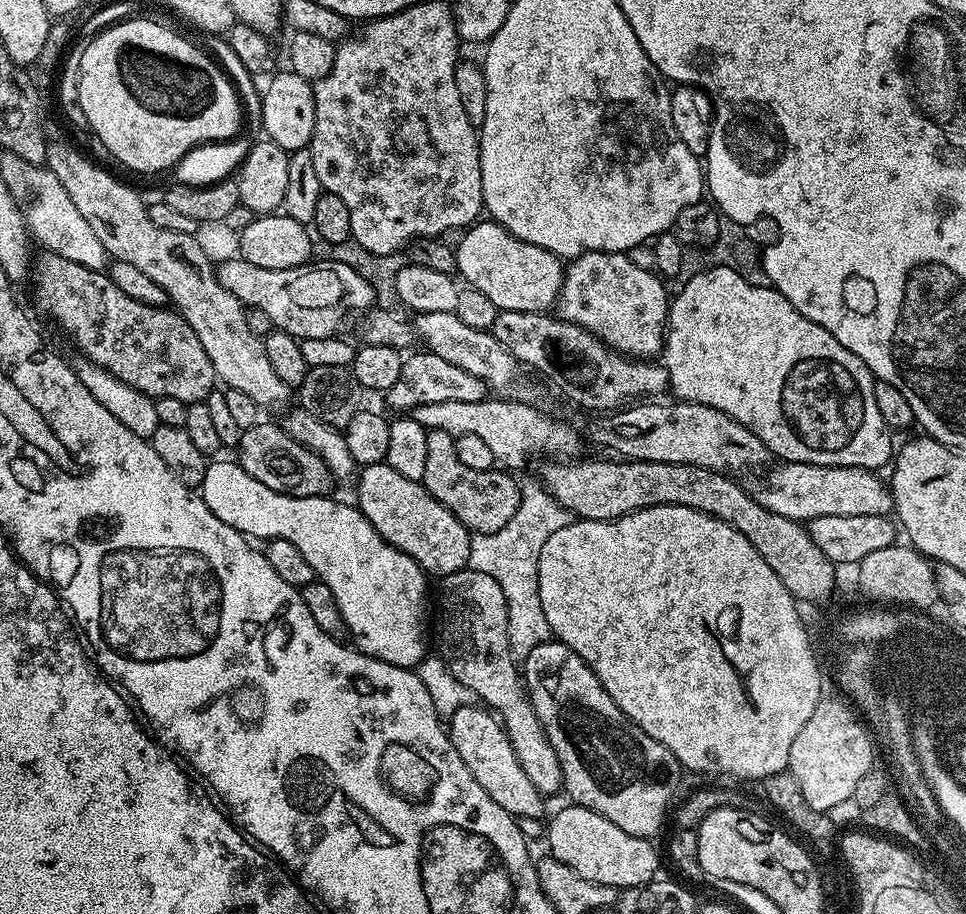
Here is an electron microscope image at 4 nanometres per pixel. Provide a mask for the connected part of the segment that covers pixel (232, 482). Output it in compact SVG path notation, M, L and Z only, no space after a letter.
M213 459L198 492L204 497L208 509L235 532L264 532L265 541L286 538L286 542L291 542L306 557L306 562L310 562L318 579L330 586L331 592L334 593L334 602L338 602L344 627L349 633L353 632L351 643L357 652L373 656L382 662L390 662L399 668L415 669L420 661L425 659L426 652L420 639L424 636L426 573L414 562L414 558L383 540L378 530L374 530L374 526L370 526L368 519L360 513L359 507L332 500L331 495L291 496L275 492L270 490L270 486L262 486L258 478L246 474L246 470L235 459Z

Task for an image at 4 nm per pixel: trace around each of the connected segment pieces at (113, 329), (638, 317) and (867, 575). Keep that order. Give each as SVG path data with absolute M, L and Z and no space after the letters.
M44 250L34 260L30 272L30 285L36 291L36 304L69 336L76 340L76 348L85 360L93 360L98 366L112 372L114 378L134 386L142 394L153 398L178 398L182 403L198 404L207 401L217 383L214 366L210 358L206 358L206 350L202 350L202 342L198 342L198 334L186 322L179 312L165 306L155 308L146 306L130 294L122 294L112 281L107 271L95 272L86 266L78 266L78 262L70 262L70 258L62 258L58 254Z
M584 252L564 269L558 315L597 336L613 352L633 358L656 358L664 346L670 303L670 292L663 283L655 271L636 265L628 254Z
M897 542L886 546L886 550L874 550L874 554L866 554L866 558L862 558L858 567L855 569L856 580L860 583L860 588L869 596L869 601L883 602L888 606L911 606L916 610L928 610L932 603L940 600L940 591L938 590L938 582L936 581L936 570L933 561L927 556L917 552L915 548L907 543Z

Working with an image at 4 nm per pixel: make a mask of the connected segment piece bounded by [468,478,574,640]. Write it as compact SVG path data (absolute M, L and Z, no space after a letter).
M532 478L520 484L520 505L506 526L490 534L477 532L473 535L468 567L490 574L490 578L502 586L508 611L508 632L528 632L528 636L553 639L550 622L546 622L542 598L538 594L538 554L542 554L546 538L550 538L554 530L562 530L562 526L571 524L573 519L572 513L552 497L539 479Z

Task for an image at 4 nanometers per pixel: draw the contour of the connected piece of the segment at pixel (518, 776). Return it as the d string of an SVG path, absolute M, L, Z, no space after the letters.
M472 704L462 705L453 714L452 721L446 724L448 737L452 739L454 750L458 750L458 758L466 762L466 770L474 774L478 786L482 786L490 798L501 802L513 800L517 808L515 811L526 818L543 817L545 797L541 796L534 782L530 782L522 766L518 766L518 754L514 754L514 746L510 746L510 738L505 734L503 724L489 709Z

